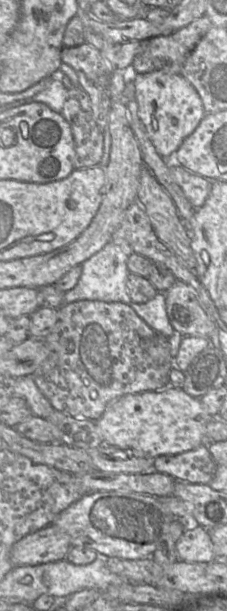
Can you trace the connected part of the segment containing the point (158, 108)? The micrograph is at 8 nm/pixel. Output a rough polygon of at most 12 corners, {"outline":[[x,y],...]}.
{"outline":[[133,74],[137,114],[168,161],[205,115],[179,74]]}

